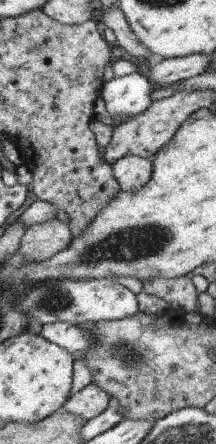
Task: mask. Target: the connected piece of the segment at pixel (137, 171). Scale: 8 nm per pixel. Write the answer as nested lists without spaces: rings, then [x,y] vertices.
[[[124,156],[111,165],[120,188],[126,192],[140,190],[144,184],[148,184],[154,170],[152,160],[141,156]]]

